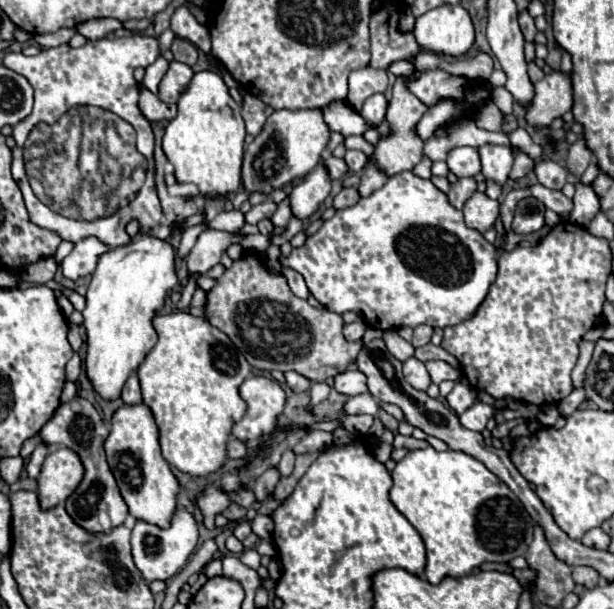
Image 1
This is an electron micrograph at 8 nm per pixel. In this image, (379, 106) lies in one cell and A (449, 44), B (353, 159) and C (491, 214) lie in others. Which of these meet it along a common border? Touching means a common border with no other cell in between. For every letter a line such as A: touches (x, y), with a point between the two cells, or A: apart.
A: apart
B: apart
C: apart

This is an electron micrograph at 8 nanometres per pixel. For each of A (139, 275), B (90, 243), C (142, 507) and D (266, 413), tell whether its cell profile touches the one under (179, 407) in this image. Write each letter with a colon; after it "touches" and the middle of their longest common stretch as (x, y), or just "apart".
A: touches (153, 345)
B: apart
C: touches (158, 434)
D: touches (244, 403)

